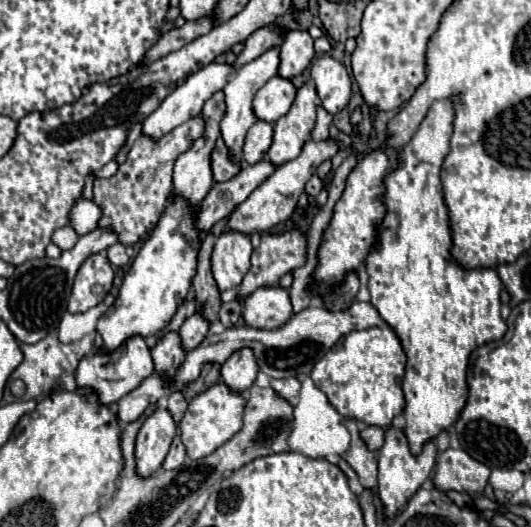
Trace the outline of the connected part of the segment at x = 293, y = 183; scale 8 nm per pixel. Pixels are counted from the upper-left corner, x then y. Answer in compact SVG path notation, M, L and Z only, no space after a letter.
M308 140L300 152L298 158L282 164L266 182L262 182L250 196L248 200L244 200L228 218L226 222L226 230L236 230L236 232L242 232L246 236L252 236L252 234L262 234L262 232L268 232L270 228L286 222L296 204L298 204L298 198L300 194L304 192L304 184L310 180L310 176L316 172L316 168L332 158L336 154L336 142L334 140L324 140L324 142L314 142L314 140Z

